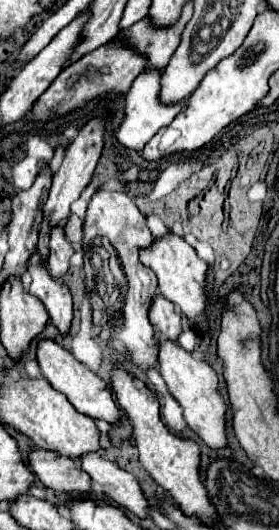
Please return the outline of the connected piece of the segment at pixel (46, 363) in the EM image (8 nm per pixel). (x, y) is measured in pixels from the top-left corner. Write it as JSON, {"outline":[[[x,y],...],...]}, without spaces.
{"outline":[[[43,340],[39,342],[39,348],[37,348],[37,362],[43,370],[43,376],[49,380],[49,384],[65,394],[71,404],[85,416],[91,416],[91,418],[97,418],[97,420],[103,420],[107,424],[119,424],[121,422],[121,410],[119,406],[115,404],[113,400],[113,392],[109,390],[107,382],[103,382],[97,374],[93,374],[85,364],[81,364],[71,352],[67,352],[65,348],[61,348],[59,344],[55,344],[53,340]]]}

